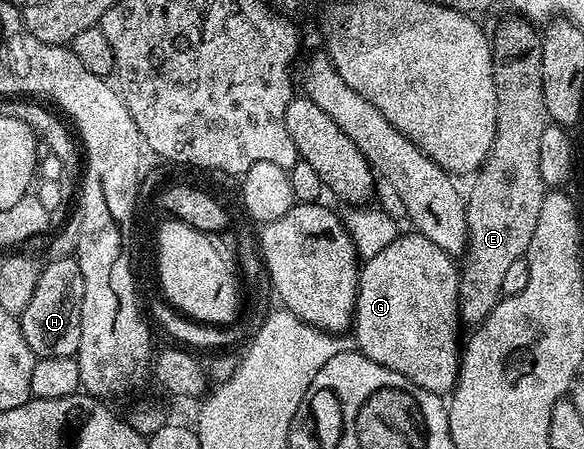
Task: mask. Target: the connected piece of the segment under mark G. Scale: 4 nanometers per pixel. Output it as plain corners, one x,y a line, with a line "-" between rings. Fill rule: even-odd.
418,233
410,234
396,234
395,239
389,241
389,245
385,245
385,249
381,249
381,253
377,253
377,257
369,257
360,266
359,288
357,289
357,297
355,298
355,317
353,320
353,332
355,331
354,346
365,357
369,357
369,361
377,361
377,365
385,365
389,369
401,373
401,377
413,381
421,389
431,391
434,395
443,397
454,391
455,382
459,376
459,360
461,358
461,335
459,339
459,327
461,328
459,317
460,268
457,266
456,260
452,256
446,255
441,249
437,249
437,245
433,245
433,241
429,241
429,237

